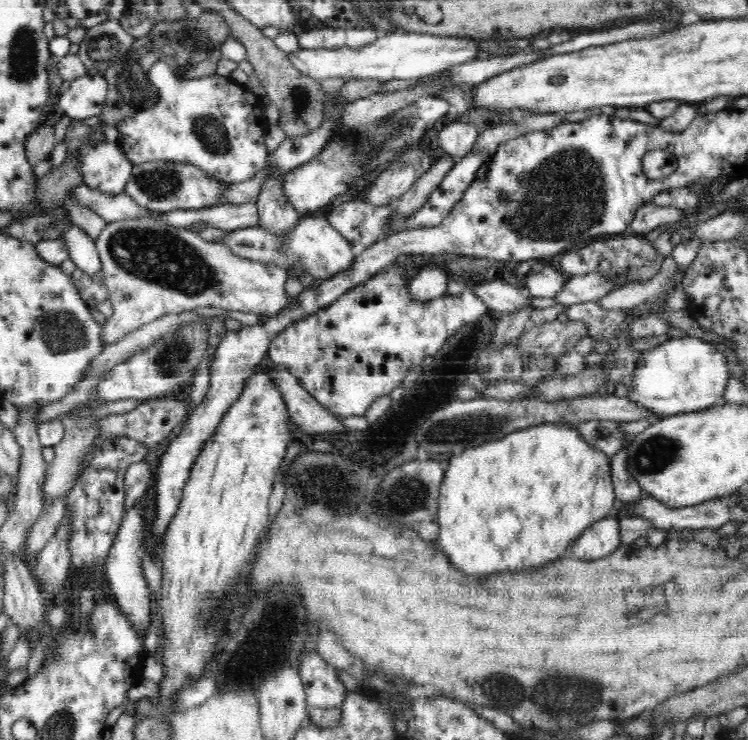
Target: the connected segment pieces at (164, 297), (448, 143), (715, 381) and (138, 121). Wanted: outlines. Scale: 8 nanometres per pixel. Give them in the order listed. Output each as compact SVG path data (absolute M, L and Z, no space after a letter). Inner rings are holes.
M152 217L111 222L96 239L96 249L103 267L102 281L114 308L114 314L102 325L100 341L104 346L114 344L133 330L166 314L214 307L274 318L295 304L295 298L291 299L284 291L288 272L270 263L242 258L222 243L203 240L196 229L175 227Z
M452 122L438 133L438 143L448 155L461 158L474 148L478 134L471 122Z
M690 335L668 339L644 350L638 358L629 400L652 411L657 420L727 402L724 398L729 378L726 366L726 356L714 343Z
M175 58L158 59L152 65L146 76L158 91L158 100L117 122L119 147L125 156L133 165L150 161L176 161L178 164L196 165L205 176L220 181L220 184L234 185L254 178L256 173L267 166L270 154L264 143L269 123L263 115L262 100L245 86L220 74L187 80L180 76L182 72Z

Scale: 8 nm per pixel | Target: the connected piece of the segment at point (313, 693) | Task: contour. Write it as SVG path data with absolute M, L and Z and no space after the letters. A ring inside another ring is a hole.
M308 654L302 658L298 670L303 682L307 704L320 708L342 709L346 698L346 687L340 679L336 669L316 654Z

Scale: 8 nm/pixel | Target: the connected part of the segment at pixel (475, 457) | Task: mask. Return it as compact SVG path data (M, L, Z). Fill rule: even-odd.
M542 423L526 427L451 456L439 488L438 506L436 548L462 572L488 576L508 568L514 572L540 568L562 557L588 527L614 514L616 500L610 458L588 444L576 426Z

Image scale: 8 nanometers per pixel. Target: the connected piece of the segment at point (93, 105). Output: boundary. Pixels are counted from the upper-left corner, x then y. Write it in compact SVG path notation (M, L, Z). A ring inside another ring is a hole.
M88 72L75 78L68 89L58 93L57 104L63 114L73 120L92 122L102 112L106 97L106 79L97 73Z

